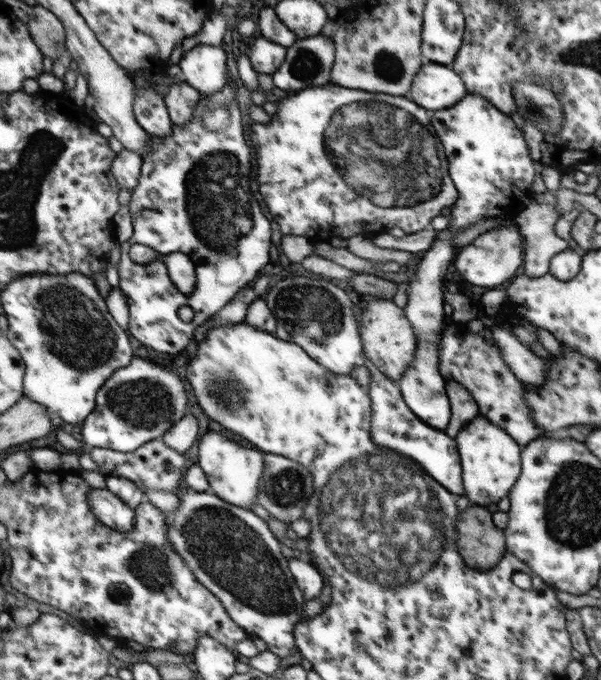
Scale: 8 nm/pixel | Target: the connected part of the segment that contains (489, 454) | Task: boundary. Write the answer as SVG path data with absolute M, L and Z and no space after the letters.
M482 416L476 417L458 432L454 441L460 455L465 496L472 505L487 508L490 504L497 504L504 496L508 496L521 473L522 446L510 434Z

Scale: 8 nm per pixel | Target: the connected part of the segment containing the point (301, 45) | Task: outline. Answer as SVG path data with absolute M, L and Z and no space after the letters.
M322 34L298 39L287 48L284 62L273 74L277 90L304 90L327 85L332 80L335 46Z

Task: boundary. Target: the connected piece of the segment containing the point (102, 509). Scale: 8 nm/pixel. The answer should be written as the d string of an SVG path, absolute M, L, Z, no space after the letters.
M94 488L90 492L90 505L93 506L97 518L106 526L113 527L118 532L132 532L134 530L134 509L124 504L108 489Z

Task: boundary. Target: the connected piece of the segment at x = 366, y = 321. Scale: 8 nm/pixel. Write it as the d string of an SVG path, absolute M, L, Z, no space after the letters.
M378 299L368 302L362 310L362 322L360 322L361 340L366 357L374 363L378 370L382 371L393 382L402 378L406 368L414 362L416 352L416 332L406 315L404 309L398 307L393 300Z

